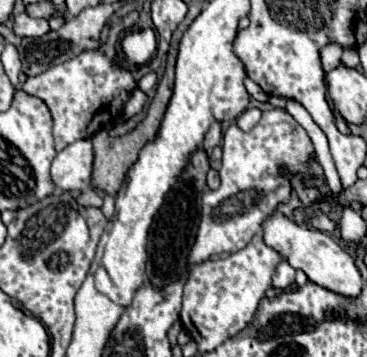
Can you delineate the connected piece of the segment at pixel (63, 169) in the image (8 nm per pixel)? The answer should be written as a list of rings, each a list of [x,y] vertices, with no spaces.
[[[77,140],[63,148],[53,164],[51,164],[51,178],[59,190],[69,192],[83,192],[91,188],[93,176],[93,146],[91,140]]]

